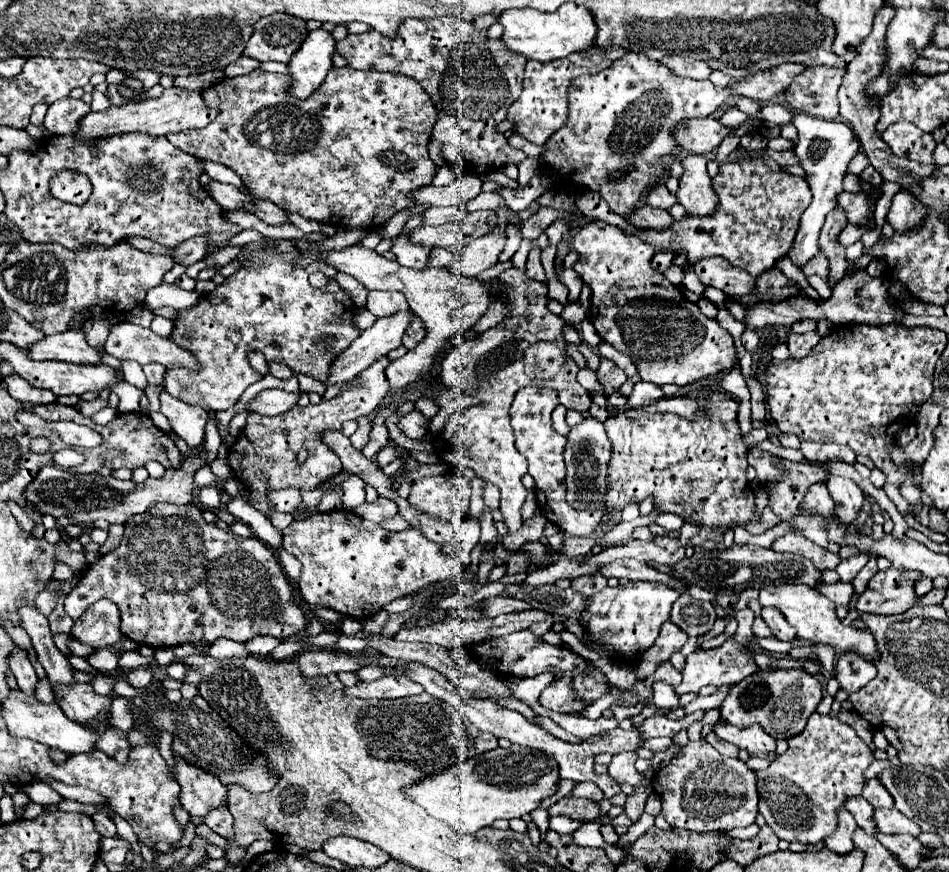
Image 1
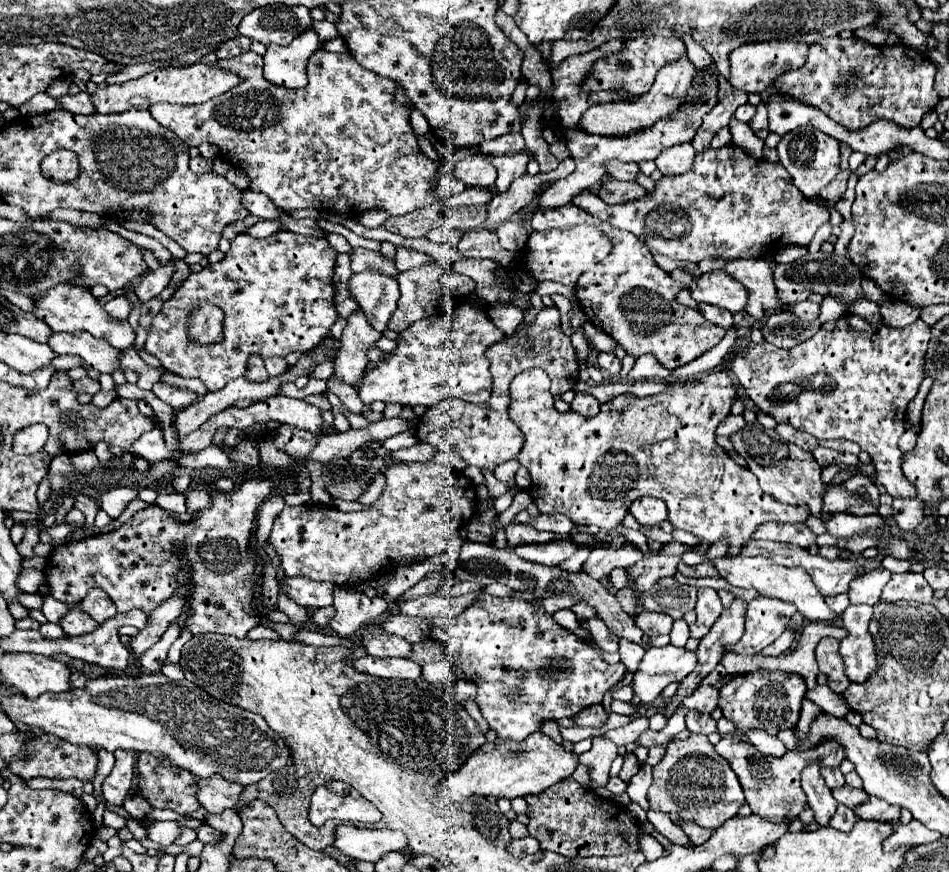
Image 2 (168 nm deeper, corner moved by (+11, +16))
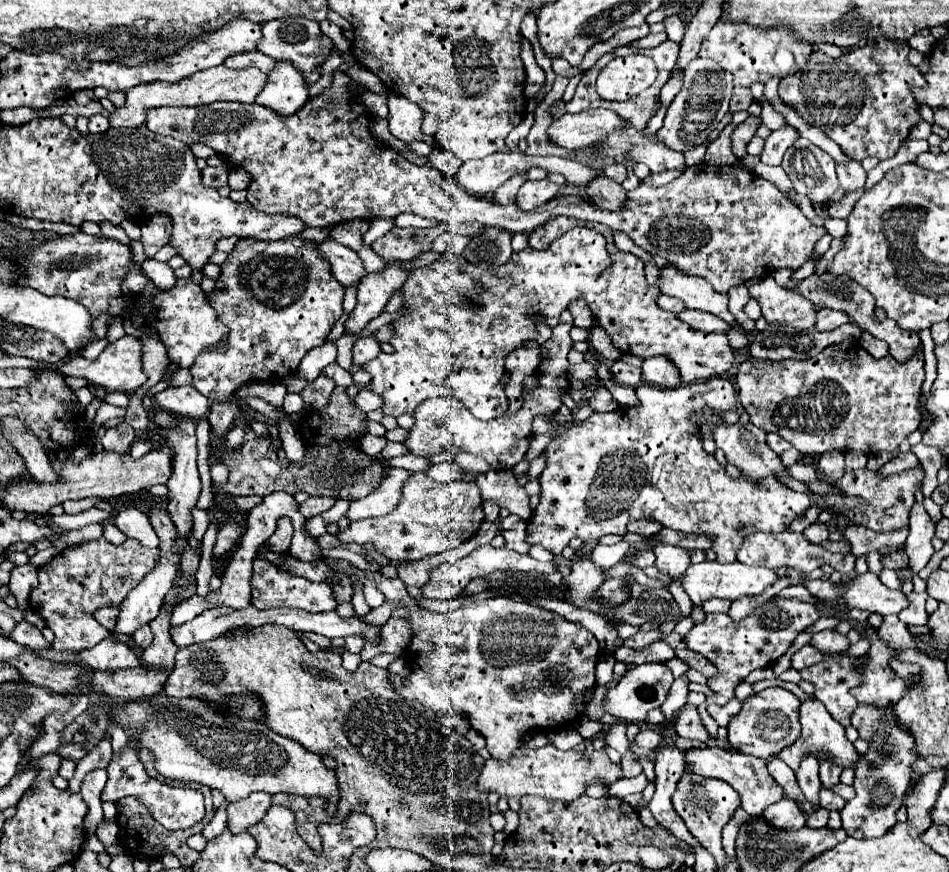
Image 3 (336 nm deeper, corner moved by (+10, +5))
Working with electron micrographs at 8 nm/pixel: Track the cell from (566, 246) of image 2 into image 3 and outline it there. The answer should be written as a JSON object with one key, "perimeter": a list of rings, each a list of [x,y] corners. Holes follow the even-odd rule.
{"perimeter":[[[589,227],[567,231],[563,237],[553,241],[547,251],[525,247],[523,251],[513,253],[505,265],[495,269],[473,267],[461,255],[441,255],[435,263],[415,269],[401,287],[405,315],[389,323],[395,331],[389,341],[395,351],[379,353],[363,367],[371,375],[369,389],[383,397],[383,413],[394,417],[411,415],[419,403],[431,397],[455,397],[481,421],[501,417],[509,407],[509,399],[503,391],[507,375],[505,359],[509,353],[525,347],[525,341],[535,341],[539,319],[549,327],[559,325],[561,311],[565,311],[571,301],[579,299],[607,267],[609,255],[605,249],[605,237]]]}

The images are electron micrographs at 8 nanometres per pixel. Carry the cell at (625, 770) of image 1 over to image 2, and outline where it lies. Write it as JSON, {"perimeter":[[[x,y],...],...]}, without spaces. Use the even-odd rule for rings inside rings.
{"perimeter":[[[636,718],[634,722],[630,722],[628,726],[624,728],[618,728],[618,730],[610,730],[606,732],[602,738],[606,740],[612,740],[616,746],[626,746],[626,744],[632,744],[638,740],[638,736],[648,728],[648,718]]]}

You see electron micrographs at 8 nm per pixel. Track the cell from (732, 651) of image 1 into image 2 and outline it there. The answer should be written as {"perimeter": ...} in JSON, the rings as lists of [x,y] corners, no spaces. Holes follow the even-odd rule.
{"perimeter":[[[672,644],[664,648],[650,648],[634,674],[632,688],[642,702],[652,702],[670,682],[682,682],[696,664],[696,650]]]}

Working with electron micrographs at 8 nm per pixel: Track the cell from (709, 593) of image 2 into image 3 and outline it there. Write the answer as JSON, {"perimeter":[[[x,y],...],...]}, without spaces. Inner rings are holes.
{"perimeter":[[[773,599],[769,605],[757,609],[755,613],[747,615],[741,621],[733,621],[727,613],[707,613],[707,619],[699,625],[695,625],[687,633],[687,649],[701,653],[705,659],[709,659],[719,673],[707,679],[707,687],[713,691],[711,697],[707,697],[704,703],[697,707],[703,727],[709,735],[717,735],[719,725],[715,719],[707,713],[707,705],[716,704],[723,706],[735,697],[735,687],[755,669],[771,667],[781,655],[787,653],[789,645],[793,645],[795,637],[811,627],[821,617],[821,611],[815,603],[801,601],[801,599]]]}

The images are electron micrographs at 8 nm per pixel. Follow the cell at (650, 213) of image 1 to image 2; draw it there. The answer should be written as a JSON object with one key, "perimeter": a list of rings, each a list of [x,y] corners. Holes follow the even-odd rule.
{"perimeter":[[[610,180],[610,182],[602,184],[598,196],[606,204],[624,204],[624,202],[632,202],[632,200],[642,200],[648,196],[648,192],[638,182],[628,184],[628,182],[620,182],[620,180]]]}

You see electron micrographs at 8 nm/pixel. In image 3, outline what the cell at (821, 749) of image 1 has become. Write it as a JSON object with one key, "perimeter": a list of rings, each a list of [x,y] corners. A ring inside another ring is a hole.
{"perimeter":[[[697,747],[697,749],[689,749],[685,751],[685,765],[693,769],[693,773],[701,775],[701,777],[713,777],[713,779],[721,779],[725,783],[729,783],[741,797],[741,807],[753,817],[759,815],[765,807],[769,807],[769,803],[777,803],[783,797],[781,787],[775,785],[773,777],[767,771],[767,765],[763,759],[751,757],[751,755],[741,755],[739,751],[727,751],[727,749],[719,749],[719,747]]]}

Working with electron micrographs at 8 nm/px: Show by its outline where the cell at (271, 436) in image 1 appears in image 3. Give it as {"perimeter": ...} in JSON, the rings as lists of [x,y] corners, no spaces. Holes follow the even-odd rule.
{"perimeter":[[[391,263],[383,271],[377,271],[361,279],[357,287],[357,305],[349,315],[349,319],[345,321],[347,335],[361,333],[365,325],[383,311],[383,307],[389,303],[393,293],[397,293],[403,287],[409,275],[411,271]]]}

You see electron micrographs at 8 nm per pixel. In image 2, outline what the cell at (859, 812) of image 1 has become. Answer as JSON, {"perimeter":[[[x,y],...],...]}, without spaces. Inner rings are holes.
{"perimeter":[[[822,768],[820,772],[822,772],[828,788],[842,788],[842,786],[846,784],[846,782],[844,782],[844,774],[840,772],[840,768],[828,768],[828,770]]]}

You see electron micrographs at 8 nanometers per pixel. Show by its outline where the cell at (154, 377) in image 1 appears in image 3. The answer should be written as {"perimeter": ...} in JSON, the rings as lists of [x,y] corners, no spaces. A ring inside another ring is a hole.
{"perimeter":[[[169,387],[155,395],[157,405],[165,407],[167,411],[173,411],[181,417],[193,417],[201,419],[209,411],[209,399],[201,395],[195,387]]]}

